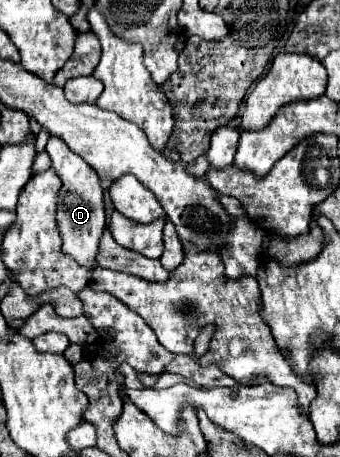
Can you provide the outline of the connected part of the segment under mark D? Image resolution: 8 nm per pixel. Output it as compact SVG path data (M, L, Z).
M51 136L47 142L47 152L53 162L53 170L63 180L63 188L57 198L57 222L63 238L63 252L75 258L83 266L95 266L97 248L101 234L105 230L105 212L103 212L103 188L99 174L77 154L69 150L69 146Z

